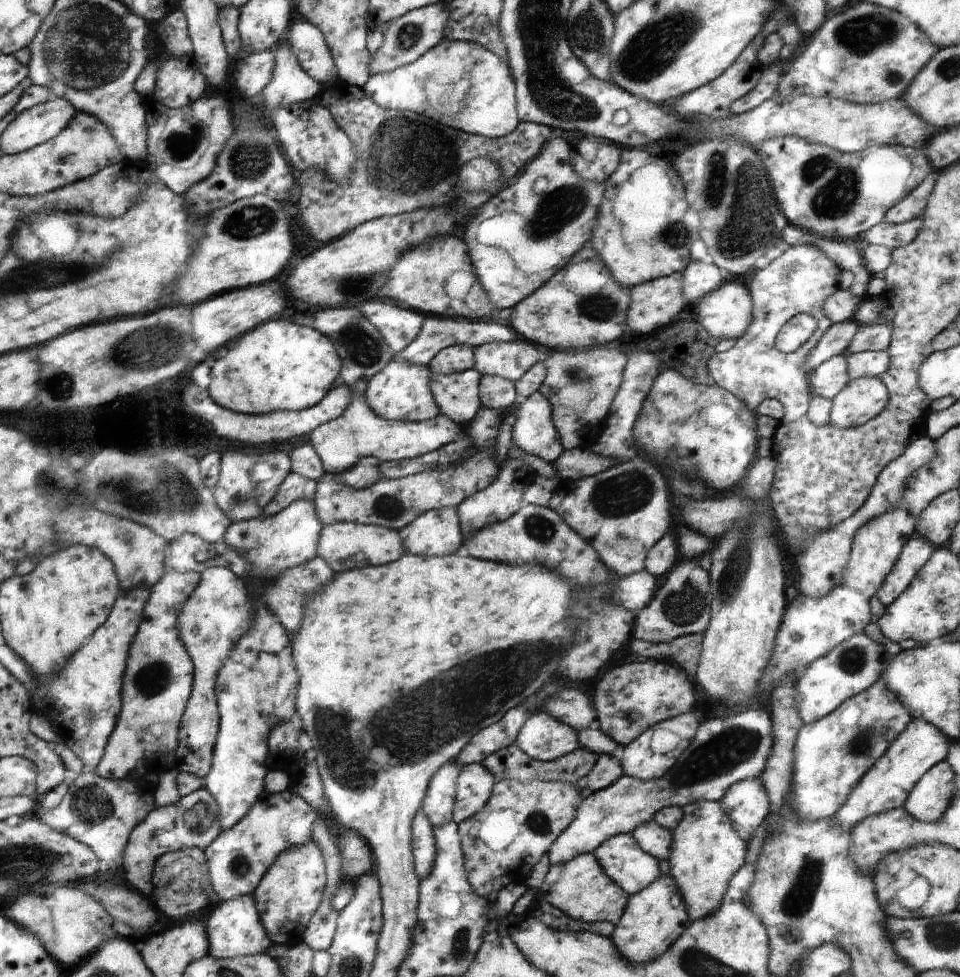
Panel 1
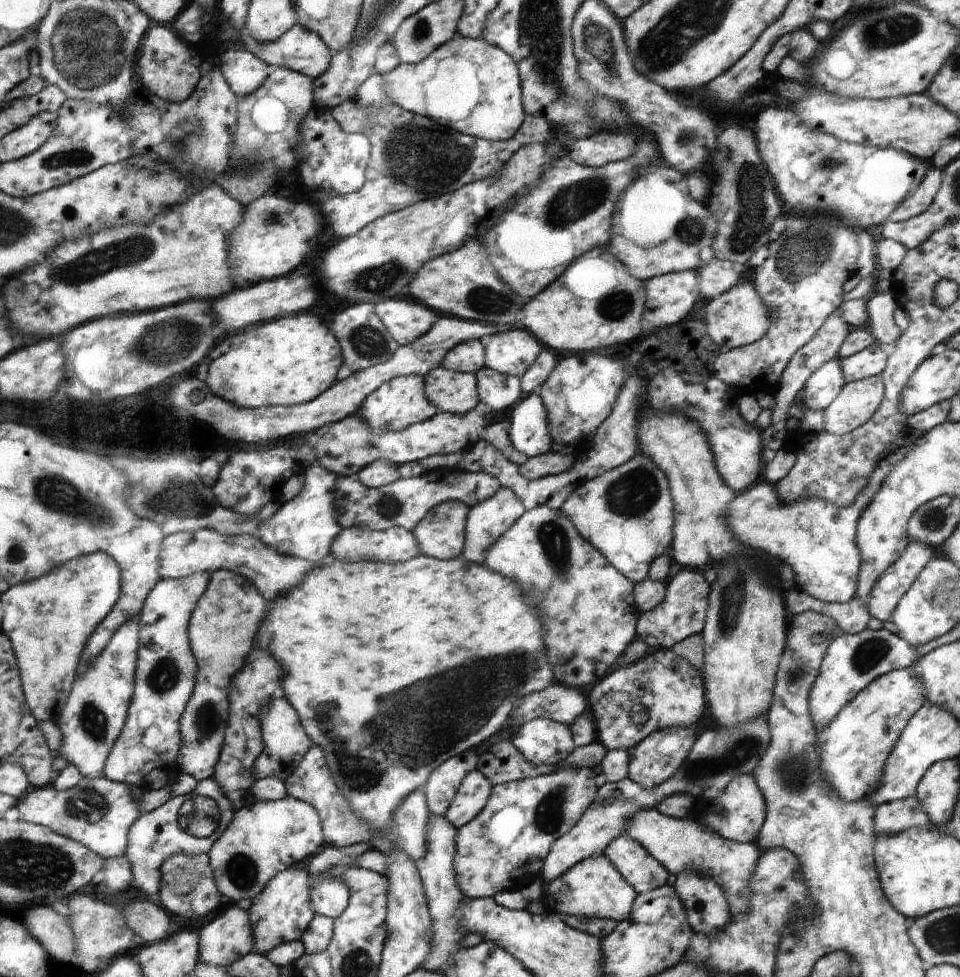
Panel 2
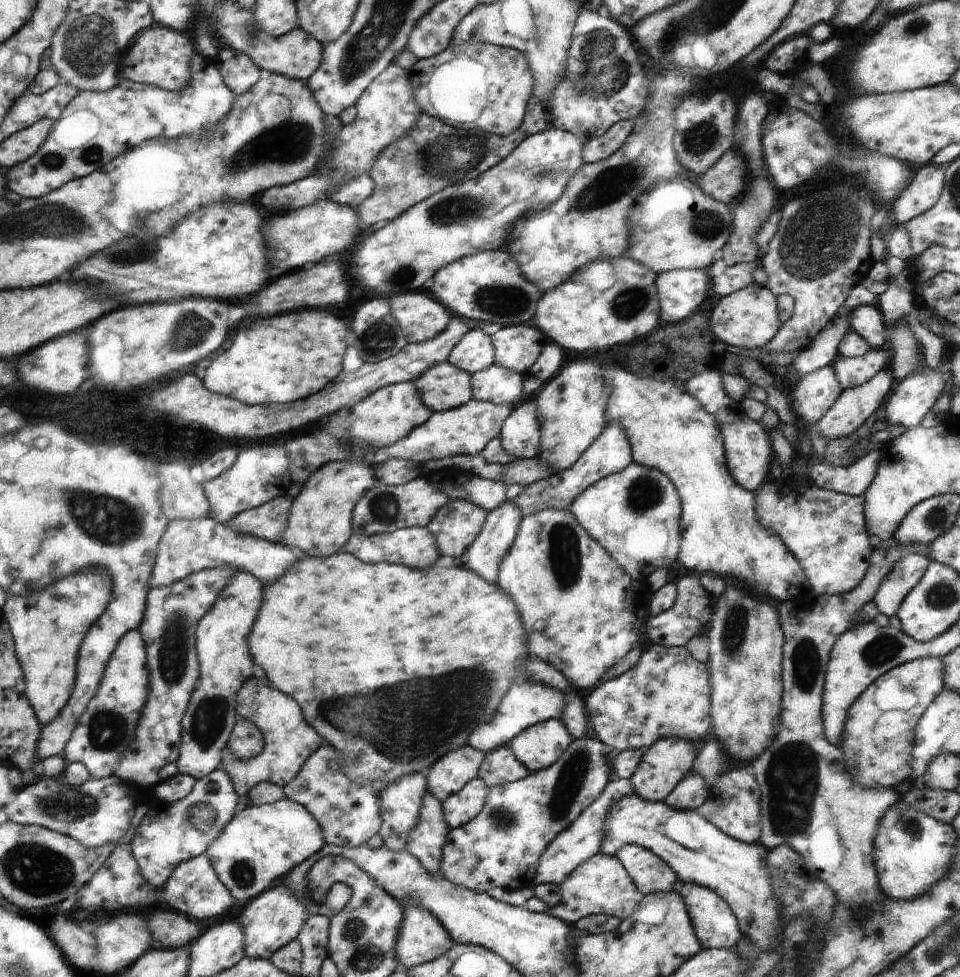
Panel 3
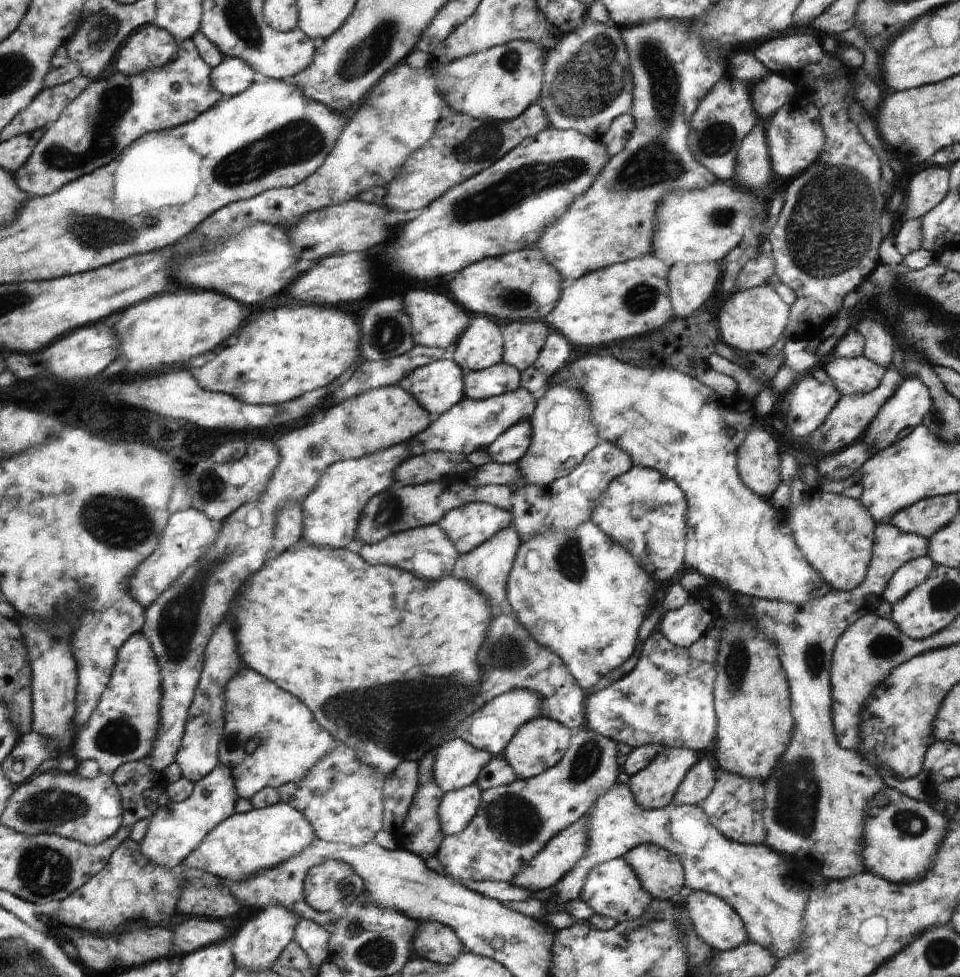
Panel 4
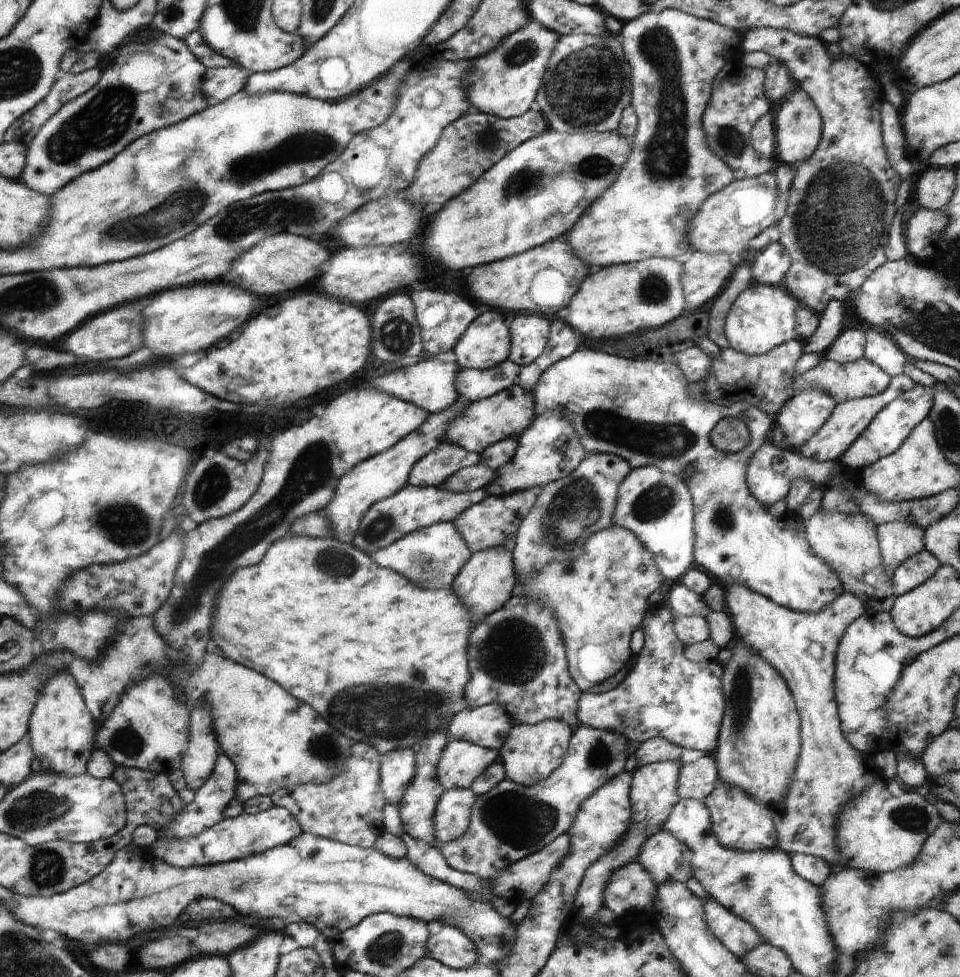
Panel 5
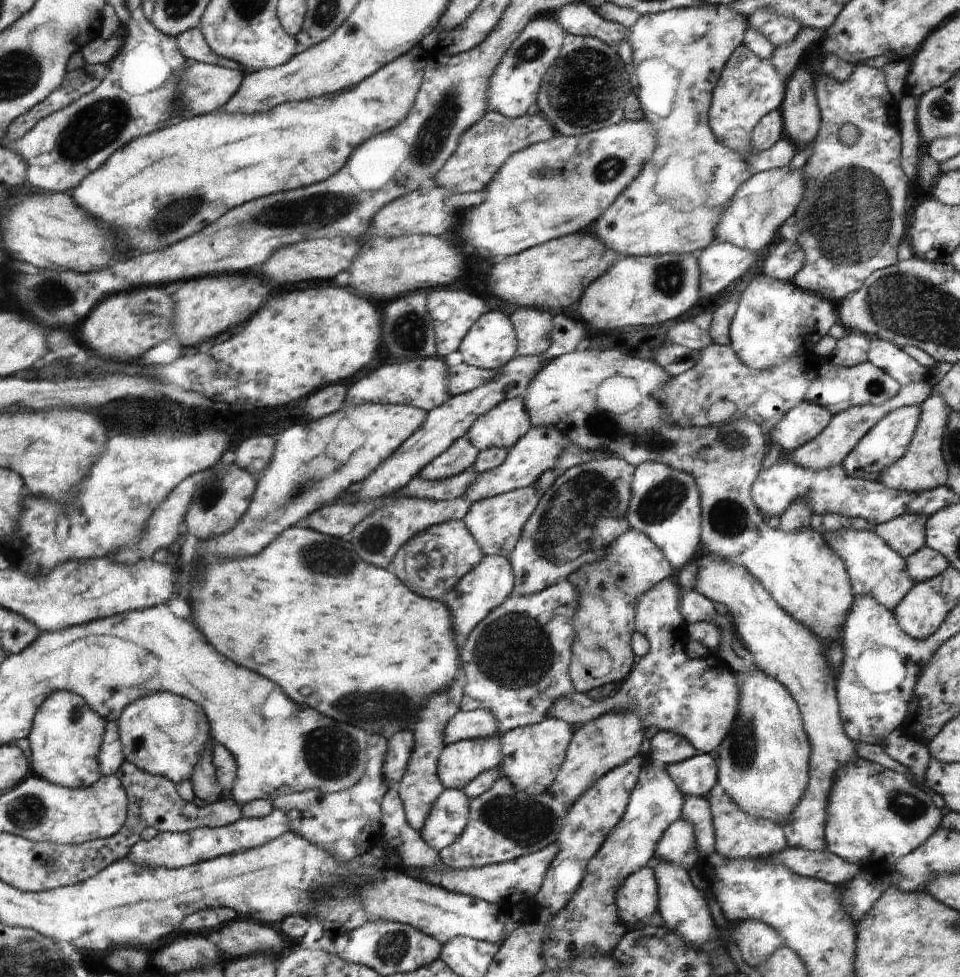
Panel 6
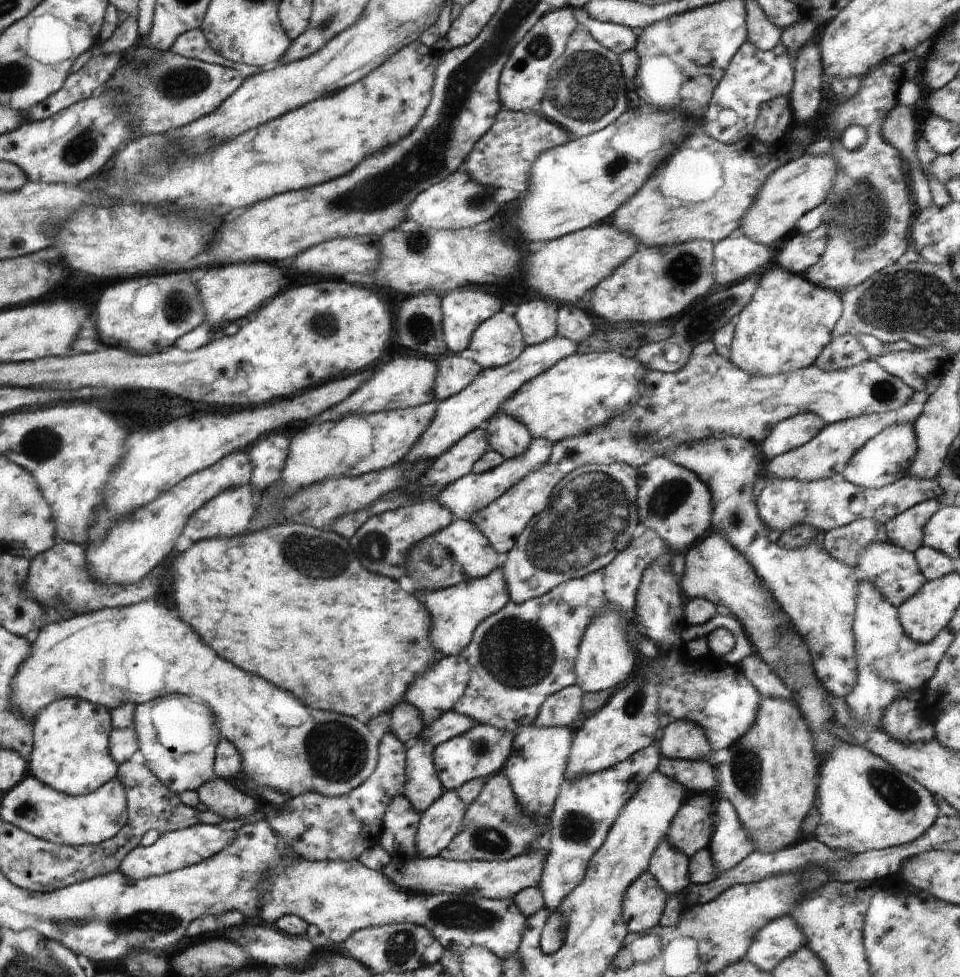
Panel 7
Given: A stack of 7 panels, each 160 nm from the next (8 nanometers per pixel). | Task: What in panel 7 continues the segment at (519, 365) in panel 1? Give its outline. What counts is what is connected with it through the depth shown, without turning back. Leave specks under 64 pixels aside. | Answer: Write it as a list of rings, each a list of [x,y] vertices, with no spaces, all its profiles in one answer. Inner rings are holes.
[[[544,299],[530,300],[516,308],[513,317],[520,325],[524,344],[535,345],[557,334],[557,306]]]

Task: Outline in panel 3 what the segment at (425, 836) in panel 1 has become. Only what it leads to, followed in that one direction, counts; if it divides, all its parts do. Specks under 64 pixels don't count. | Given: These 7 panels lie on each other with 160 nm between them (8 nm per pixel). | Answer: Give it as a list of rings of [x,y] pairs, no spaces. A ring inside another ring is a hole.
[[[414,772],[414,774],[408,774],[402,778],[401,781],[396,784],[388,786],[386,790],[382,790],[381,793],[381,816],[384,820],[382,822],[381,833],[378,835],[384,842],[384,848],[392,850],[394,852],[402,852],[406,850],[406,846],[409,845],[410,830],[414,830],[414,826],[418,824],[418,818],[421,816],[422,802],[425,801],[425,794],[428,791],[428,780],[425,778],[425,774]]]

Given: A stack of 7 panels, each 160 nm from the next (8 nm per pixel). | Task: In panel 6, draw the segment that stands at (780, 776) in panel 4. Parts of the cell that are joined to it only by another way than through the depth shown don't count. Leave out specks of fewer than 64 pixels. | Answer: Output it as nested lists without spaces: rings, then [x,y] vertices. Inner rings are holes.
[[[908,513],[875,525],[875,533],[905,559],[925,546],[925,524],[928,517]],[[710,551],[708,554],[695,559],[694,562],[698,568],[698,576],[694,581],[693,589],[711,601],[726,606],[728,612],[732,615],[732,620],[734,620],[734,626],[736,626],[736,632],[738,632],[738,640],[744,648],[748,649],[749,658],[752,659],[756,668],[782,684],[798,705],[803,718],[803,727],[811,746],[809,783],[805,793],[799,800],[798,806],[794,809],[794,813],[784,823],[781,823],[780,826],[782,826],[785,832],[785,837],[790,847],[802,847],[809,851],[826,849],[826,805],[831,786],[835,781],[837,772],[844,765],[860,759],[853,740],[845,733],[844,725],[842,724],[839,702],[836,699],[836,678],[834,678],[834,672],[832,672],[825,657],[826,642],[822,641],[816,633],[812,633],[807,626],[796,622],[770,596],[770,593],[760,584],[760,581],[748,573],[743,566]]]

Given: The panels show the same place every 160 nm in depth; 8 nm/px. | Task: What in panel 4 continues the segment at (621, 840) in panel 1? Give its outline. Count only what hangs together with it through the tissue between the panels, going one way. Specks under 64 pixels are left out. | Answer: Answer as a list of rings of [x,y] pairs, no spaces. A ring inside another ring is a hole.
[[[642,844],[624,857],[637,875],[642,888],[653,899],[675,900],[684,884],[684,872],[678,856],[655,845]]]

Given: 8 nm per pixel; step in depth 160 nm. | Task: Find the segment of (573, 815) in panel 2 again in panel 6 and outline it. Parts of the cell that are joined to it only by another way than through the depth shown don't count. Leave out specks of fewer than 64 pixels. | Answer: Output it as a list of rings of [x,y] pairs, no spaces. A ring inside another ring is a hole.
[[[632,711],[603,714],[580,726],[572,733],[557,778],[547,791],[538,796],[531,797],[516,790],[506,776],[498,777],[485,793],[470,800],[466,834],[461,834],[462,838],[458,837],[452,845],[439,852],[442,864],[453,869],[498,864],[538,852],[556,842],[571,802],[578,800],[586,789],[610,770],[640,754],[645,732],[639,714]]]

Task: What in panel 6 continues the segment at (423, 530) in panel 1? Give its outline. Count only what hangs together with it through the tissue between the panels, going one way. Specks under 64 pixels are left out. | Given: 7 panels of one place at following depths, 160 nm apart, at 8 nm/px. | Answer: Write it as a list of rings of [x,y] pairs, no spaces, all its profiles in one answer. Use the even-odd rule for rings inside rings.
[[[570,443],[562,453],[560,460],[557,462],[558,468],[543,472],[533,485],[475,502],[472,504],[472,508],[469,509],[469,514],[463,518],[463,521],[485,555],[501,556],[509,559],[512,550],[514,550],[514,547],[522,534],[523,526],[537,509],[540,499],[555,483],[555,480],[560,477],[561,474],[564,474],[564,472],[576,465],[581,465],[604,456],[607,456],[607,454],[604,453],[604,450],[585,449],[574,443]]]

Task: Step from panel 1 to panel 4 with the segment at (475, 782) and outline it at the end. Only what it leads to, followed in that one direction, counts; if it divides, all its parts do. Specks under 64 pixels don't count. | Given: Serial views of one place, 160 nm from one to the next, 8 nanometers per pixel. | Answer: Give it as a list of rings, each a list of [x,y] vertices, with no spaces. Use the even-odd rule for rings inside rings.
[[[471,785],[453,793],[444,793],[440,818],[445,835],[459,834],[472,822],[481,804],[482,790]]]

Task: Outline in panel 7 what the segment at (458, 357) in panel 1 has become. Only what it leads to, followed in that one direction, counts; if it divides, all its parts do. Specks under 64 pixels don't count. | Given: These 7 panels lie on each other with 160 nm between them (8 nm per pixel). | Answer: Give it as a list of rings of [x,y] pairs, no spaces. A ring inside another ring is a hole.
[[[500,310],[488,320],[482,322],[473,332],[472,342],[469,348],[466,349],[466,354],[462,354],[462,356],[477,362],[483,369],[491,369],[516,360],[525,348],[523,334],[518,321],[513,315]]]

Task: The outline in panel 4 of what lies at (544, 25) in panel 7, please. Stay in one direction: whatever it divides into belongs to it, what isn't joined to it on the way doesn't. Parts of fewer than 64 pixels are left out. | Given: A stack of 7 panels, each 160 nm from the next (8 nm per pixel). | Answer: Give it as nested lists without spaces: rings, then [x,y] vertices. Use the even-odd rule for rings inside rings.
[[[514,40],[504,45],[490,47],[489,50],[473,53],[466,57],[440,65],[432,62],[436,68],[438,92],[449,104],[449,112],[470,115],[474,119],[493,119],[494,121],[510,121],[523,114],[536,103],[543,88],[543,67],[547,51],[533,41]]]

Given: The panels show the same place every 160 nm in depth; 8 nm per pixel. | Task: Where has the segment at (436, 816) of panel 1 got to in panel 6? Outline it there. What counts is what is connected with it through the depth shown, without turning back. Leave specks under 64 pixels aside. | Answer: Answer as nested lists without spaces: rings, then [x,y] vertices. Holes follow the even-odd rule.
[[[501,735],[448,743],[441,750],[438,774],[446,789],[462,790],[482,772],[501,766]]]

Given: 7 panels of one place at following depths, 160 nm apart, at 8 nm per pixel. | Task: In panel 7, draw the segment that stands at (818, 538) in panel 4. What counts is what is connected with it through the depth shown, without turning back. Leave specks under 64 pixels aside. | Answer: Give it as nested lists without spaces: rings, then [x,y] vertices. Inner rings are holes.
[[[890,542],[874,543],[860,552],[856,569],[859,574],[858,579],[868,579],[873,582],[895,607],[913,597],[928,581],[919,569],[915,554],[898,545]]]

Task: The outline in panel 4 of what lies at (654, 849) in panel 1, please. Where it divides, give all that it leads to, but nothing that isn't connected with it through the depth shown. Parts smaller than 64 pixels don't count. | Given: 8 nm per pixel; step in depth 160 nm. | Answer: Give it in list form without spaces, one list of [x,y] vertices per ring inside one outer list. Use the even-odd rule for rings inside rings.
[[[615,783],[610,790],[608,790],[605,794],[602,794],[602,797],[599,797],[594,805],[590,808],[589,815],[587,816],[587,846],[586,851],[582,858],[580,858],[579,862],[576,862],[573,870],[570,870],[570,873],[567,873],[554,887],[553,895],[551,899],[548,901],[542,901],[544,904],[544,909],[546,913],[558,913],[564,911],[564,906],[570,901],[576,900],[580,898],[582,893],[582,888],[585,884],[585,879],[589,876],[589,873],[595,868],[596,865],[600,865],[604,862],[624,857],[630,850],[633,850],[635,847],[641,846],[642,844],[650,844],[658,846],[659,848],[664,848],[668,850],[671,854],[678,856],[680,860],[680,864],[683,868],[684,872],[684,884],[686,887],[693,889],[694,891],[705,891],[711,893],[712,895],[718,896],[718,898],[722,898],[737,914],[738,917],[742,920],[742,924],[744,924],[744,928],[746,930],[748,940],[762,946],[762,948],[766,948],[775,959],[782,959],[788,956],[788,954],[792,954],[798,950],[798,946],[802,944],[802,940],[800,940],[800,936],[802,936],[802,930],[804,930],[804,922],[802,922],[802,912],[804,912],[804,908],[806,908],[806,902],[808,902],[809,894],[806,892],[798,892],[793,885],[791,885],[786,870],[786,861],[787,858],[780,854],[777,854],[773,849],[769,849],[765,843],[763,844],[743,844],[736,843],[728,838],[725,838],[721,833],[718,833],[718,830],[710,824],[708,818],[706,818],[706,814],[702,811],[700,805],[690,806],[690,805],[676,805],[675,803],[671,803],[670,805],[664,806],[662,809],[655,810],[645,810],[642,809],[635,801],[632,795],[632,792],[629,790],[627,784]]]

